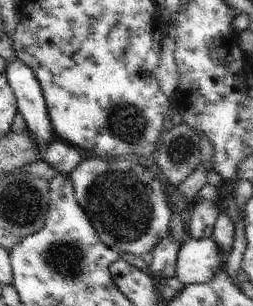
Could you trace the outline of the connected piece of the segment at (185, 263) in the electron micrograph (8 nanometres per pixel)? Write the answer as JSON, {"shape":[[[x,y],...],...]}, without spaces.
{"shape":[[[212,237],[205,239],[187,238],[184,241],[178,251],[177,265],[176,265],[176,277],[187,285],[199,285],[206,283],[214,278],[214,275],[220,270],[223,264],[221,259],[221,251],[217,244],[212,240]]]}

